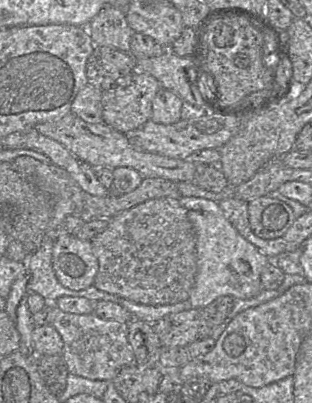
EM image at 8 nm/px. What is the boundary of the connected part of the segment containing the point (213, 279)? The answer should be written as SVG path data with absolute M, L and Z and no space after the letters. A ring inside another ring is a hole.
M204 198L179 200L187 211L196 235L197 275L189 301L193 308L203 309L222 296L250 299L262 290L261 273L269 258L247 241L226 218L219 203Z

